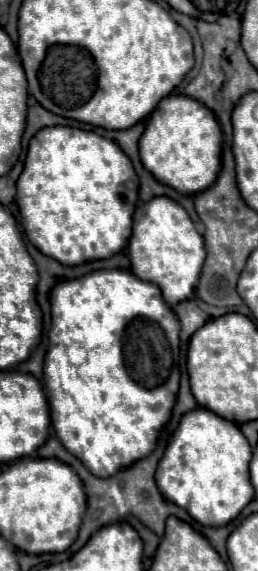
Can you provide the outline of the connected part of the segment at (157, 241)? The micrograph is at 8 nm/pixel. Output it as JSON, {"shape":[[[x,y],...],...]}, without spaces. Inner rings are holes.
{"shape":[[[159,196],[140,203],[133,214],[129,258],[132,273],[147,282],[155,282],[163,290],[163,300],[169,306],[177,306],[193,296],[195,284],[201,276],[205,262],[203,236],[195,230],[189,214],[177,202],[167,196]]]}

